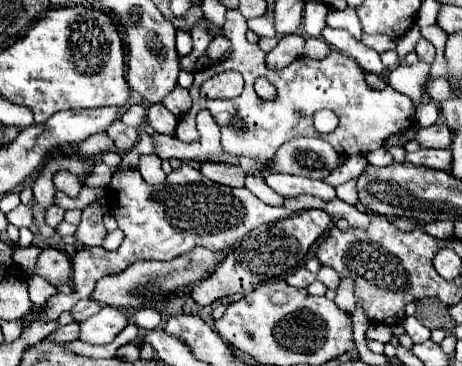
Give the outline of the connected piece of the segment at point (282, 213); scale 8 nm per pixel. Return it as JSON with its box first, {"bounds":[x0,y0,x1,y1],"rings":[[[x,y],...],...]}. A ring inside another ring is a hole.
{"bounds":[26,163,368,325],"rings":[[[182,163],[178,169],[174,169],[166,177],[166,181],[160,185],[148,185],[142,179],[140,171],[136,169],[116,171],[110,183],[110,209],[118,221],[118,227],[126,235],[122,245],[116,251],[106,251],[98,247],[84,247],[76,251],[76,255],[72,257],[74,293],[52,295],[46,301],[46,307],[42,311],[28,313],[26,325],[32,325],[34,321],[44,321],[44,323],[56,321],[58,315],[62,311],[70,311],[78,299],[90,297],[98,279],[106,275],[116,275],[138,259],[170,261],[174,257],[190,253],[198,245],[208,247],[210,251],[224,251],[228,247],[234,247],[238,241],[242,241],[242,237],[248,235],[252,229],[290,217],[292,213],[302,209],[322,209],[330,213],[334,219],[344,217],[354,227],[368,225],[368,213],[360,213],[356,207],[340,201],[338,197],[332,201],[324,201],[314,195],[298,195],[298,197],[286,199],[284,205],[280,207],[272,207],[262,203],[246,187],[234,189],[234,187],[226,187],[220,183],[212,183],[210,179],[204,179],[204,175],[188,163]]]}

